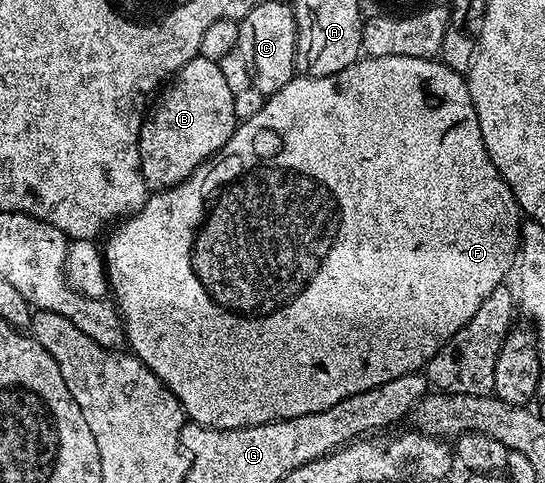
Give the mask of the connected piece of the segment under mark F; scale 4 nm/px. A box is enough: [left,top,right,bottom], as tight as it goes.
[102,56,522,428]

